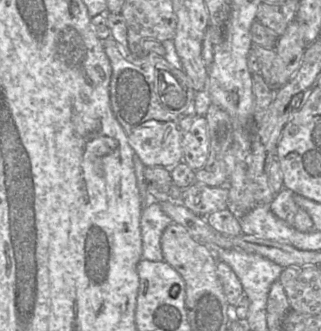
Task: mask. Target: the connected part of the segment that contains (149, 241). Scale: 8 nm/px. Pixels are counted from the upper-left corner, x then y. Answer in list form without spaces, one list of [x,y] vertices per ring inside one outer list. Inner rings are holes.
[[[152,201],[142,209],[140,219],[142,259],[163,261],[161,236],[171,223],[173,223],[172,219],[164,213],[157,201]]]

